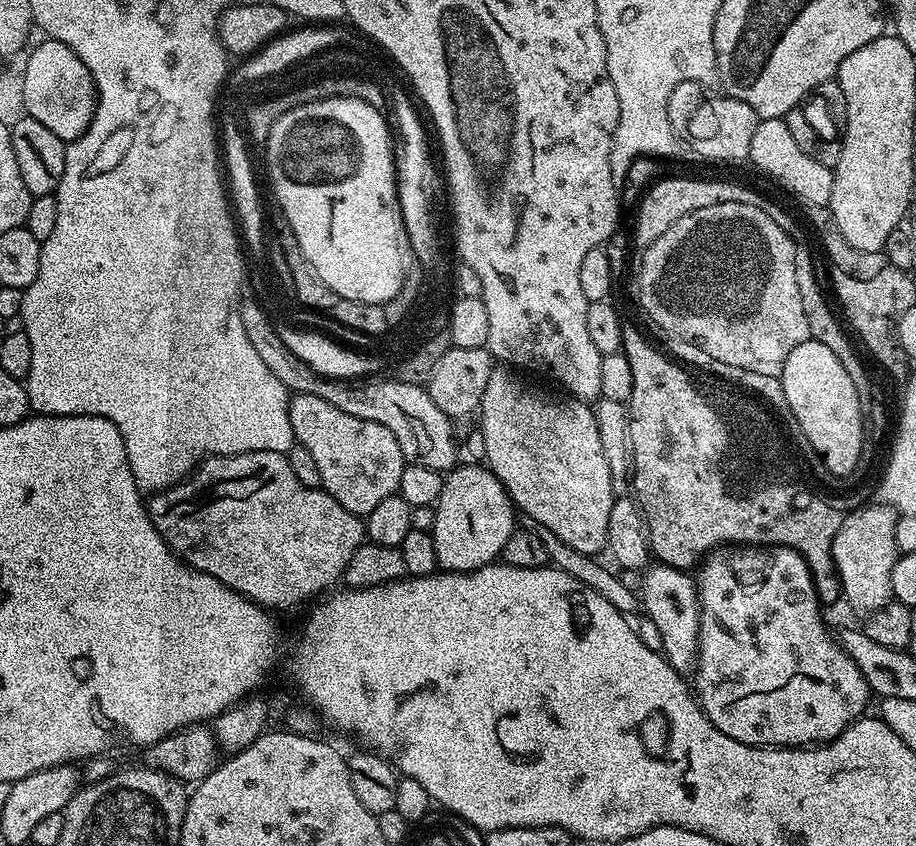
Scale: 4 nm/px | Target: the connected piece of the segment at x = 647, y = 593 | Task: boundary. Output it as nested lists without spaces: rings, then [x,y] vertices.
[[[659,562],[653,563],[643,573],[643,578],[644,584],[638,593],[642,612],[652,619],[660,635],[659,647],[664,659],[674,666],[676,672],[695,673],[696,654],[700,651],[700,597],[696,595],[695,579],[687,571]]]

